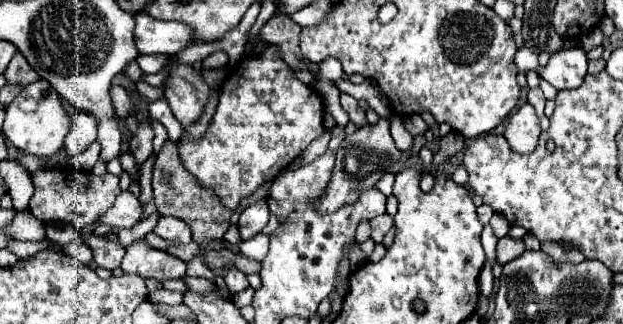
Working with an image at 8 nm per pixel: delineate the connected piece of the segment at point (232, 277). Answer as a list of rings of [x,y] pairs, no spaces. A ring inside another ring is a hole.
[[[235,266],[227,268],[227,270],[225,270],[225,274],[223,274],[223,278],[225,278],[227,288],[229,288],[229,292],[231,292],[231,294],[237,294],[237,292],[241,292],[241,290],[245,290],[245,288],[249,286],[247,276],[245,276],[241,270],[237,270]]]

